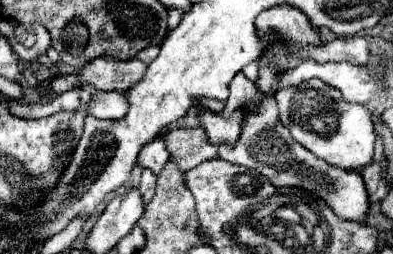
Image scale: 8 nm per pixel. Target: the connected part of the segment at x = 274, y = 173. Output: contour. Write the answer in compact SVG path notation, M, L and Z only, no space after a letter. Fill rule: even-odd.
M236 73L236 77L232 79L230 95L226 107L220 111L220 117L232 117L232 113L236 113L240 105L248 105L248 101L256 101L260 105L260 113L248 113L248 117L244 117L244 129L240 131L240 141L236 141L236 145L218 145L220 157L236 165L248 165L250 169L256 169L276 187L300 187L310 193L314 191L340 219L366 223L370 197L362 175L328 165L324 159L312 155L298 141L294 141L288 129L284 129L278 119L274 97L260 97L260 93L256 93L256 85L246 79L244 73Z

